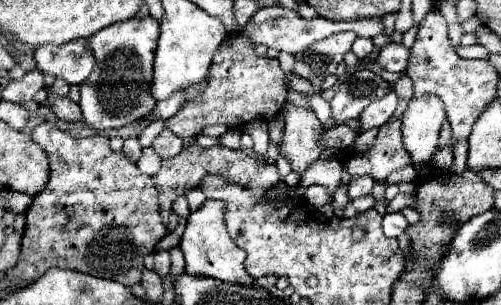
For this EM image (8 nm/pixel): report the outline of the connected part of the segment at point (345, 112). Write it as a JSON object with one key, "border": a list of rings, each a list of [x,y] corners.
{"border":[[[370,70],[354,72],[350,82],[342,82],[336,96],[332,98],[332,116],[338,124],[346,124],[350,118],[358,118],[360,112],[376,100],[376,96],[388,94],[390,82],[376,76]]]}

